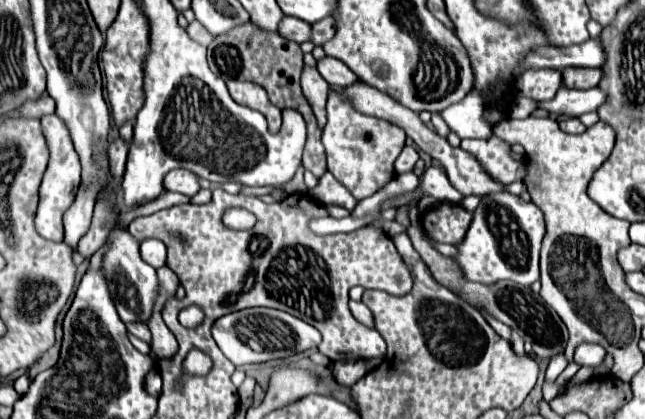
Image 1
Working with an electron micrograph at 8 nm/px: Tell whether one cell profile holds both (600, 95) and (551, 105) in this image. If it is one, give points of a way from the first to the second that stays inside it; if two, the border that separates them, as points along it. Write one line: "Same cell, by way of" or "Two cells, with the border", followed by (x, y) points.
Same cell, by way of (587, 102)

